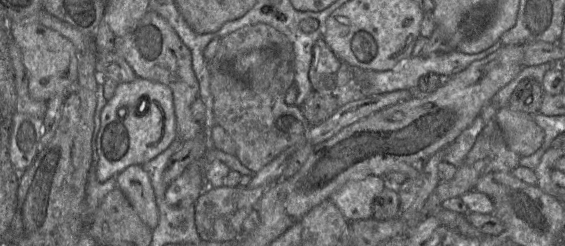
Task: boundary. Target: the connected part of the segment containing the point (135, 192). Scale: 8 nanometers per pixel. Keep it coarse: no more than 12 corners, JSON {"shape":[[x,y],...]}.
{"shape":[[128,166],[116,177],[140,219],[152,230],[159,208],[149,174]]}

